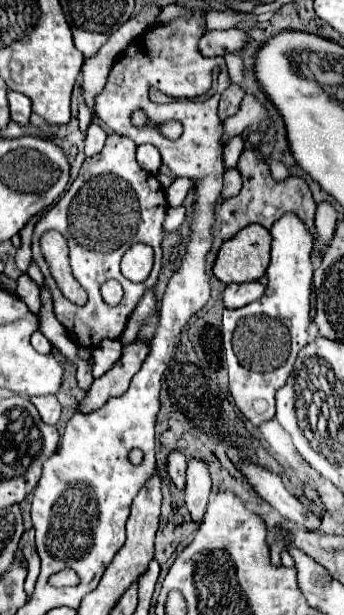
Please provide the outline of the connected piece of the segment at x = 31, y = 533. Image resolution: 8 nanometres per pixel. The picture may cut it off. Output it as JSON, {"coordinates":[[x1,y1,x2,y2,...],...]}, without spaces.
{"coordinates":[[27,530,19,542,19,550,23,552,27,564,29,564,29,572,27,572,27,580,25,580,25,592,31,596,33,588,35,588,35,580,39,576,39,556,35,550,35,530]]}

